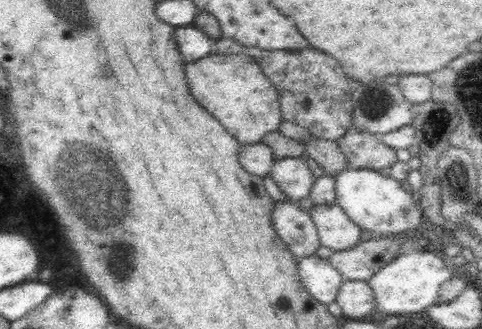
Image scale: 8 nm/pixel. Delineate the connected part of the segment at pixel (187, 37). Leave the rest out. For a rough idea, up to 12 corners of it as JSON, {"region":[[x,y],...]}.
{"region":[[192,25],[177,26],[173,40],[186,62],[211,54],[213,38]]}

